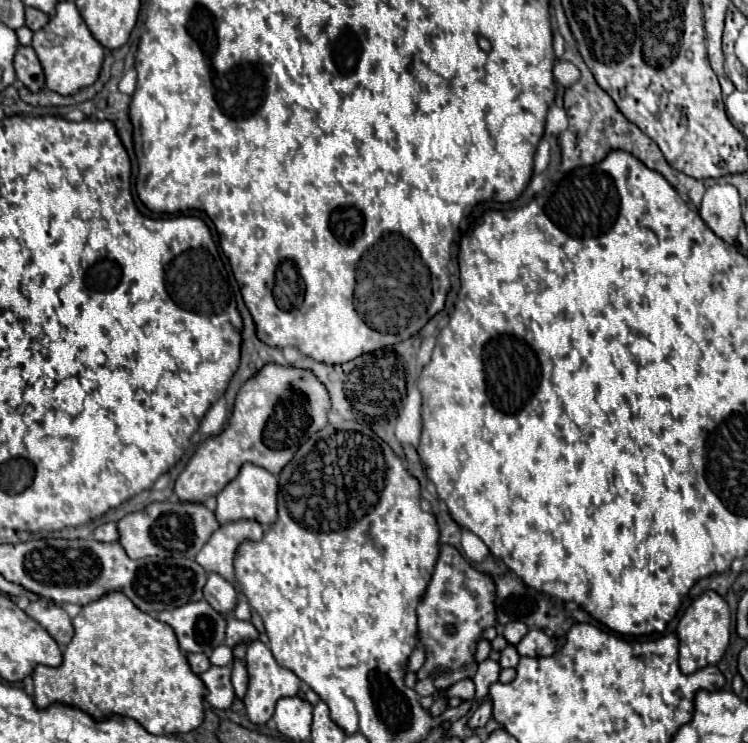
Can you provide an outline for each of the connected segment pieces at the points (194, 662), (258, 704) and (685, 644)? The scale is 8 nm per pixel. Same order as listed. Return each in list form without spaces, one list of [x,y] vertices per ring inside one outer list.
[[[190,653],[190,655],[188,655],[188,663],[190,663],[190,667],[192,667],[192,671],[194,671],[196,675],[208,671],[210,665],[212,665],[204,653]]]
[[[252,641],[248,645],[248,651],[246,651],[246,667],[248,667],[248,675],[250,675],[250,683],[248,683],[248,691],[244,695],[244,705],[246,705],[246,713],[250,717],[252,723],[256,725],[264,725],[272,715],[274,715],[274,705],[280,697],[288,697],[288,695],[296,695],[298,689],[300,689],[300,679],[280,667],[276,663],[276,659],[272,657],[272,651],[260,643],[260,641]]]
[[[704,591],[684,613],[678,623],[678,639],[680,639],[680,669],[684,673],[692,673],[700,667],[714,665],[722,659],[731,636],[731,611],[724,597],[716,591]]]

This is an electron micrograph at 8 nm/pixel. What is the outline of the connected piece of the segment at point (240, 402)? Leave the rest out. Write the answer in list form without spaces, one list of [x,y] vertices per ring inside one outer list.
[[[266,363],[236,393],[226,429],[208,437],[192,455],[186,469],[176,479],[176,495],[182,501],[204,503],[206,497],[220,493],[226,483],[238,475],[242,463],[246,461],[278,475],[298,447],[328,425],[328,411],[330,393],[310,369]]]

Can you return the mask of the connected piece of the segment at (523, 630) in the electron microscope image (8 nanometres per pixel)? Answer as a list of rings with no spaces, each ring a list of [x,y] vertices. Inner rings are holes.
[[[512,621],[504,627],[504,637],[510,645],[516,645],[526,633],[528,633],[528,627],[522,621]]]

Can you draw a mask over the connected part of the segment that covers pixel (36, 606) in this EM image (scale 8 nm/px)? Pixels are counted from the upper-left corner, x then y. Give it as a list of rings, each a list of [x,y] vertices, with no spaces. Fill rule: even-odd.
[[[36,599],[28,605],[26,613],[34,621],[38,621],[54,637],[54,641],[60,647],[68,645],[68,639],[72,639],[72,621],[70,621],[68,613],[62,607],[58,607],[54,601]]]

